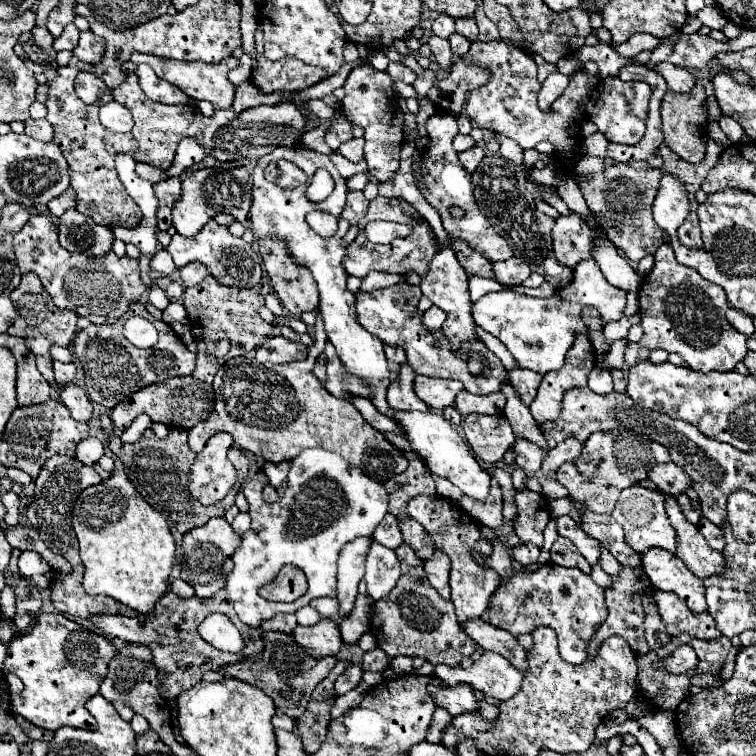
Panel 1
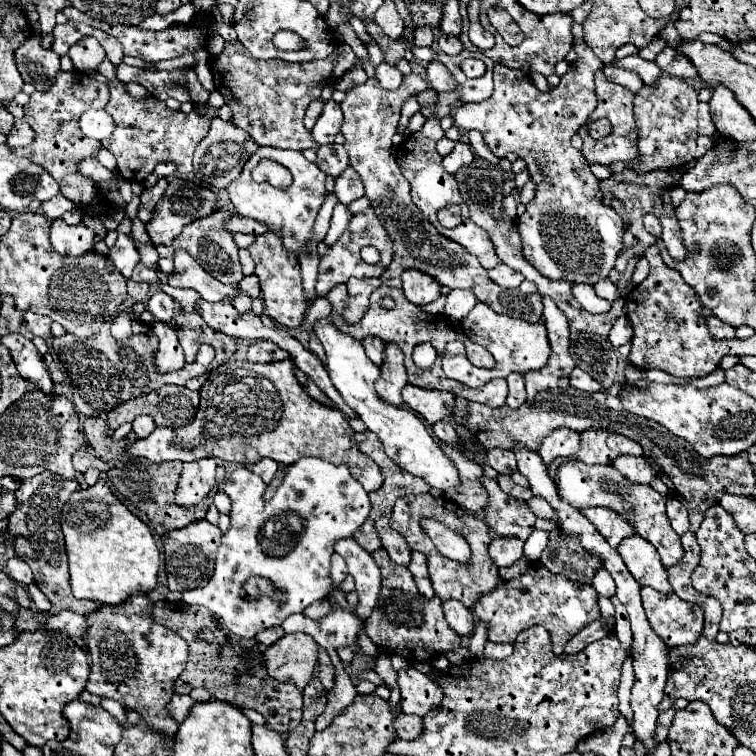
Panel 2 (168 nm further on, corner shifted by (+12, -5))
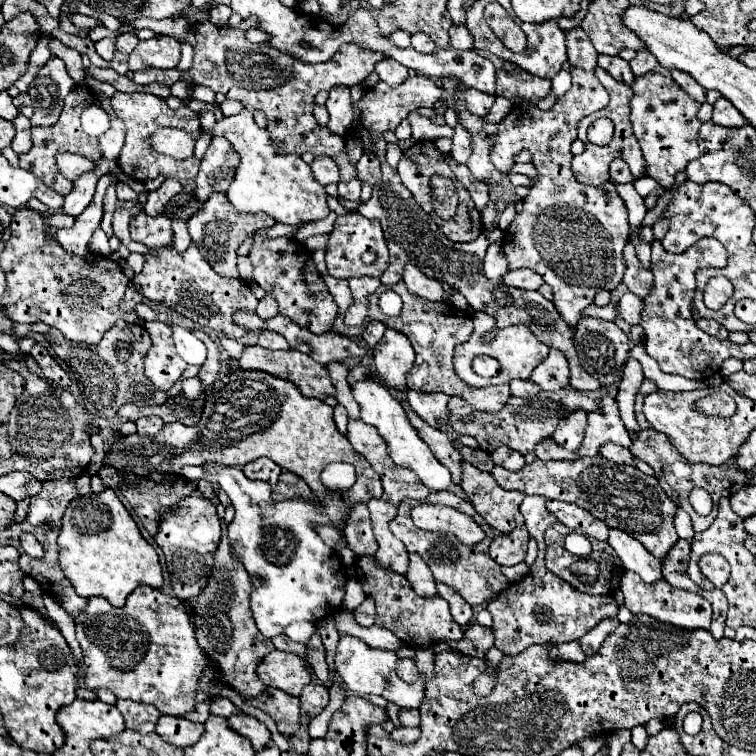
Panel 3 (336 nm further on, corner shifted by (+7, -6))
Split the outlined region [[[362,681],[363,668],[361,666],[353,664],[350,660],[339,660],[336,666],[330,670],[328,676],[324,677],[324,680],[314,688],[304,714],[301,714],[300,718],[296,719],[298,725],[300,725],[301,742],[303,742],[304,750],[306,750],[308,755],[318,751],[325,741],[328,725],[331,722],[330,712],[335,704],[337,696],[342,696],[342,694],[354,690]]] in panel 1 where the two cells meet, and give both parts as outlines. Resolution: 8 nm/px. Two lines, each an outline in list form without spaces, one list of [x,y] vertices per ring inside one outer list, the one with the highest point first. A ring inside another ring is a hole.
[[[339,660],[328,676],[324,677],[324,680],[314,688],[304,714],[296,719],[300,725],[301,742],[303,742],[304,750],[308,755],[318,751],[325,741],[328,725],[331,722],[330,712],[337,698],[336,678],[352,665],[350,660]]]
[[[356,664],[349,666],[346,670],[342,671],[340,676],[336,678],[335,691],[337,696],[342,696],[350,690],[360,685],[363,681],[363,668]]]

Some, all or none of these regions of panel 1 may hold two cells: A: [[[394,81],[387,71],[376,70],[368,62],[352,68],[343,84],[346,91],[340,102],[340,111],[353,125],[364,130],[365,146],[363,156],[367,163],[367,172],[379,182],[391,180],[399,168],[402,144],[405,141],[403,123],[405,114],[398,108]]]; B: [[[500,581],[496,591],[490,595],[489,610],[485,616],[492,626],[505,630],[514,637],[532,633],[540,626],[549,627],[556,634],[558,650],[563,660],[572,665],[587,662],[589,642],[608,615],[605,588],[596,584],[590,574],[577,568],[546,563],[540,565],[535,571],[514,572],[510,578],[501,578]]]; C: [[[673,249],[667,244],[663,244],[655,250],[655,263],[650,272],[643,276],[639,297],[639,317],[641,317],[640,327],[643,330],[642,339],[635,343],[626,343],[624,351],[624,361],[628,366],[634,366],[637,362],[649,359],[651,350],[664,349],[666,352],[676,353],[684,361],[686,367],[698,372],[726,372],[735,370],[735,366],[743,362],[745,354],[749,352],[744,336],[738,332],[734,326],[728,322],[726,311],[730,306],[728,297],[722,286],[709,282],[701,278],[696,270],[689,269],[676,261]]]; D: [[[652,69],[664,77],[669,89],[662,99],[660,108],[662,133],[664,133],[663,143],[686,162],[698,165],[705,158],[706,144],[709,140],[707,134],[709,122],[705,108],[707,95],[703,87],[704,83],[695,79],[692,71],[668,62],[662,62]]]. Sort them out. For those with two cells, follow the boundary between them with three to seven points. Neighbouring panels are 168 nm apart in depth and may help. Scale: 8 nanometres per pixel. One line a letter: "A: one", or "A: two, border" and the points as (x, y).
A: one
B: one
C: one
D: two, border (698, 80), (690, 90), (684, 92), (669, 91)

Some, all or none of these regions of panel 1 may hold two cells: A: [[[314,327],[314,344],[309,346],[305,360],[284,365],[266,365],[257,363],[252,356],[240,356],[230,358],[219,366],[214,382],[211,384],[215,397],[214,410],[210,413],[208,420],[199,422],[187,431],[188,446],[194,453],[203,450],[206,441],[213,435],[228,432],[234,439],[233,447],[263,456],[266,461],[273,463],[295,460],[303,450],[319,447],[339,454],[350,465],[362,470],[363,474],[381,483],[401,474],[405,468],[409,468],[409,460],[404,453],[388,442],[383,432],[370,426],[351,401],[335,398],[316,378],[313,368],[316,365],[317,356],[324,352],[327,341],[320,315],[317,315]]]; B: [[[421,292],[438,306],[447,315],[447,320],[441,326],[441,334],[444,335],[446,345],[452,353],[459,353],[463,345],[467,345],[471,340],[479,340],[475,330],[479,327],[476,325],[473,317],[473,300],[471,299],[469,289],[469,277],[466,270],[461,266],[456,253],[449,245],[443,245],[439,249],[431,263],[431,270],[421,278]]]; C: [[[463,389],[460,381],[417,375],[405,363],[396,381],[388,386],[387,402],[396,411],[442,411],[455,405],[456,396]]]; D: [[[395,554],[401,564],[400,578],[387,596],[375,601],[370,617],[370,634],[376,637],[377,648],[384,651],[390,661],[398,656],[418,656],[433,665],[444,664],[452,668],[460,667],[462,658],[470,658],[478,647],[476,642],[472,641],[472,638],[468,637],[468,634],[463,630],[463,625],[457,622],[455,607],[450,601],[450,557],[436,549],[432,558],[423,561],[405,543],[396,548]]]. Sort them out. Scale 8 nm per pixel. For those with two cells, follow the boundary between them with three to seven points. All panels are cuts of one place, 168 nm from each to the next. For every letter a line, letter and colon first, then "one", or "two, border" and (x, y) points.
A: one
B: one
C: two, border (417, 375), (413, 380), (413, 391), (430, 409)
D: two, border (424, 561), (422, 566), (429, 583), (442, 597), (449, 600)

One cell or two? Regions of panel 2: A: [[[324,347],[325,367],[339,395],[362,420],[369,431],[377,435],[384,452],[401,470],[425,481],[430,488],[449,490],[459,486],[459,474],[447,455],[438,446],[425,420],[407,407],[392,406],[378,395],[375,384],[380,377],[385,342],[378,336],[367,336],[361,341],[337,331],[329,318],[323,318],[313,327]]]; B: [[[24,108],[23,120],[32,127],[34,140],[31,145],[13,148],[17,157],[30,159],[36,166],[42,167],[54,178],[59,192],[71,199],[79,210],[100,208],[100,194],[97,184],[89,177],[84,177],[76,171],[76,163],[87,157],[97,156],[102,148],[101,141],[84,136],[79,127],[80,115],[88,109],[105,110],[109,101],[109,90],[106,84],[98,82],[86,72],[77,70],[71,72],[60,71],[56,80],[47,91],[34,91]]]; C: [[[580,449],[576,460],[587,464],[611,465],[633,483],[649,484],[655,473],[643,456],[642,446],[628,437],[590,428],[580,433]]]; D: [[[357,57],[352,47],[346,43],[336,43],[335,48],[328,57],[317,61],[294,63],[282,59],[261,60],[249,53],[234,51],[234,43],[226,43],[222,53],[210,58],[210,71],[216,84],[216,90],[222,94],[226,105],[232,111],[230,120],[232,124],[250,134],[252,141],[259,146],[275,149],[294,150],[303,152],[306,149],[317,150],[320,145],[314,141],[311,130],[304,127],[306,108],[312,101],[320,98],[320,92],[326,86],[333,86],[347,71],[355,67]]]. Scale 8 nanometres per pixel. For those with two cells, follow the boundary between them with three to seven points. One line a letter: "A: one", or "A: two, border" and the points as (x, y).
A: two, border (361, 341), (364, 352), (378, 366)
B: one
C: two, border (642, 456), (619, 454), (611, 463)
D: one

